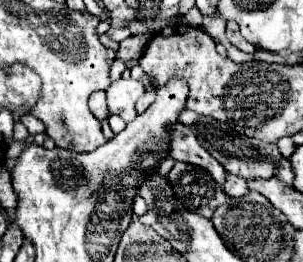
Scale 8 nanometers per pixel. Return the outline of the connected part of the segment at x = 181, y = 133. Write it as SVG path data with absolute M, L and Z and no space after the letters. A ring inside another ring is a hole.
M176 122L176 126L172 126L172 146L170 146L170 156L174 160L186 162L186 164L194 164L200 166L204 170L210 172L210 176L216 180L216 184L220 188L224 188L226 176L228 172L224 170L224 166L220 166L220 162L216 162L216 158L212 158L208 154L208 150L198 142L196 134L192 132L192 128L182 126Z

